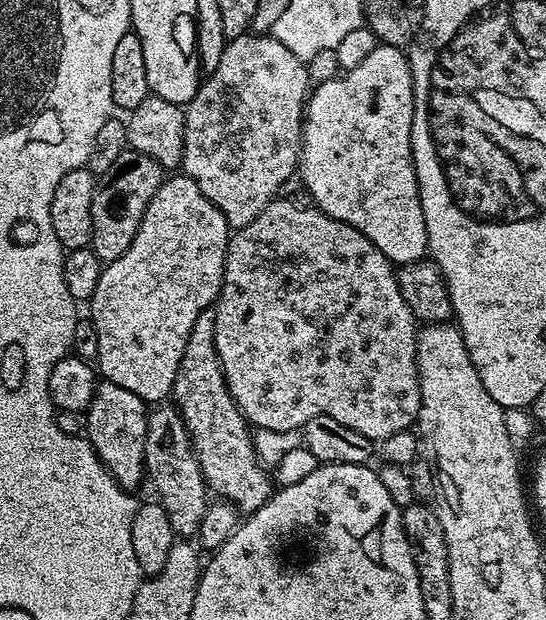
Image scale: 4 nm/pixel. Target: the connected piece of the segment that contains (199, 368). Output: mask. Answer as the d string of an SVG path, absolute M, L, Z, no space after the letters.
M215 307L198 314L198 322L194 322L190 338L186 338L186 350L182 354L170 396L192 437L192 448L196 451L205 484L221 501L228 501L237 513L251 514L272 497L274 480L269 469L256 459L253 433L233 402L224 371L220 369L214 342L215 325Z

